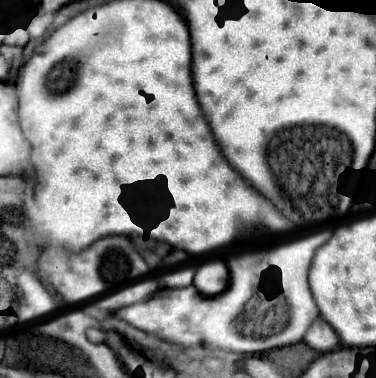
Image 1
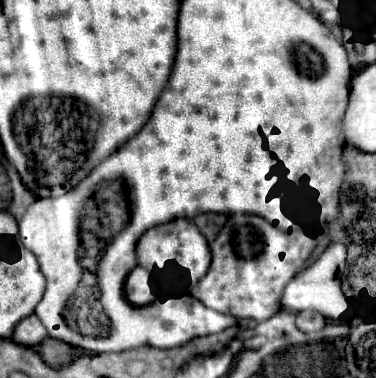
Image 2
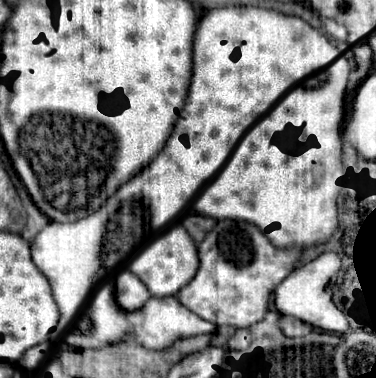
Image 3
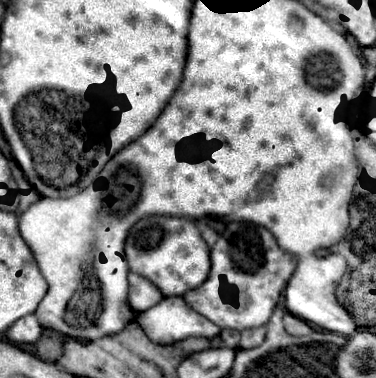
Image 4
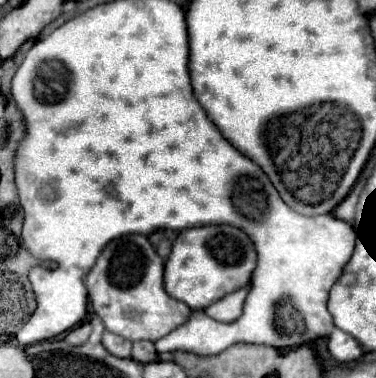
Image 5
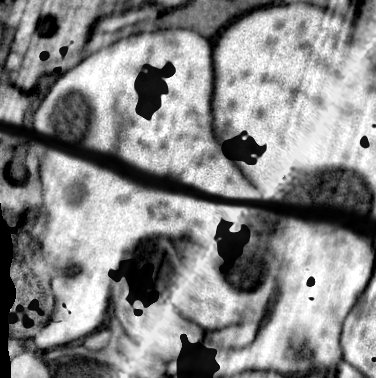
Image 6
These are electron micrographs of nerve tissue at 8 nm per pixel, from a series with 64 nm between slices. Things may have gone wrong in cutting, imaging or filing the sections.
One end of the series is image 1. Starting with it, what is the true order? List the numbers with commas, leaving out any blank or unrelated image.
1, 2, 3, 4, 5, 6

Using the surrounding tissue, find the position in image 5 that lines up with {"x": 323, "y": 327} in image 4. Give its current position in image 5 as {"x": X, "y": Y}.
{"x": 49, "y": 336}

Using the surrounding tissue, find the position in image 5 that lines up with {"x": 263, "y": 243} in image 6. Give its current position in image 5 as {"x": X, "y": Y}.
{"x": 246, "y": 219}

